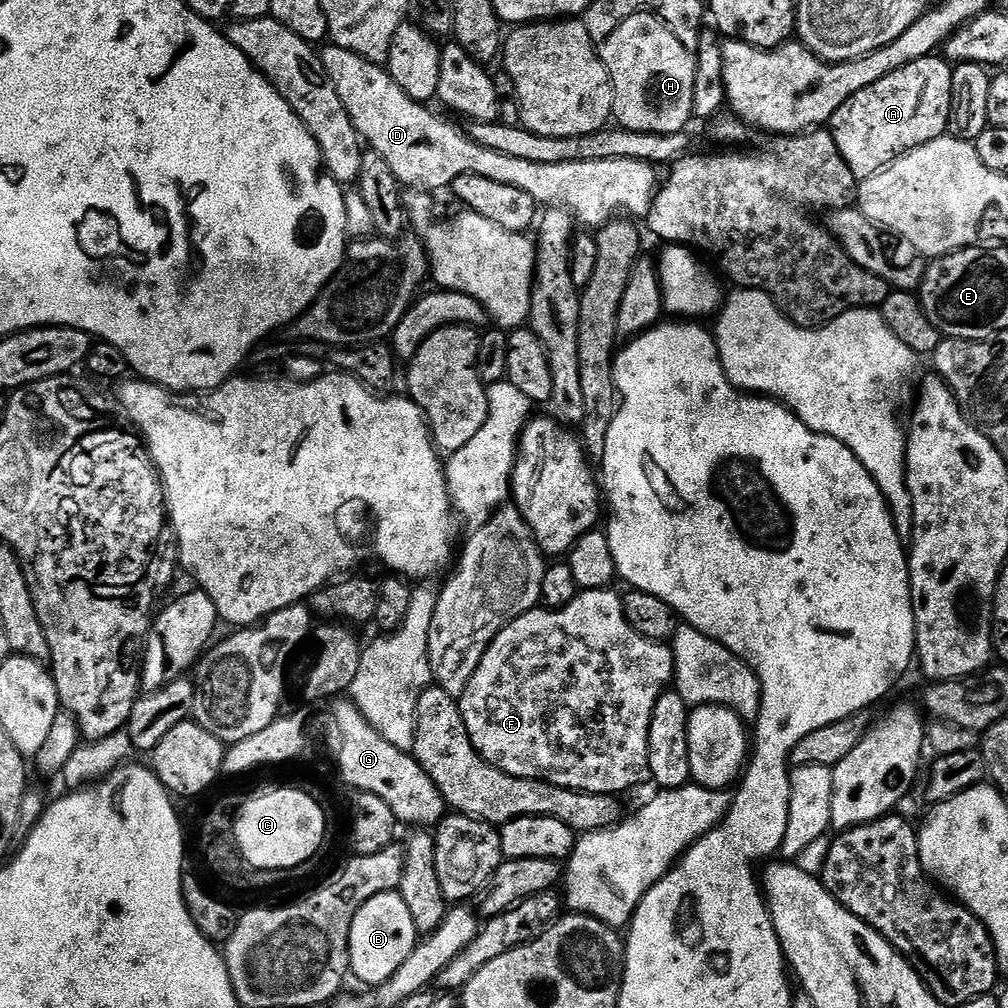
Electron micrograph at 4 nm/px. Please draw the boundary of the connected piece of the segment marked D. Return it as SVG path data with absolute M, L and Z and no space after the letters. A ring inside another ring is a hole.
M333 43L324 47L318 52L320 61L326 74L334 82L334 90L342 106L346 106L346 114L350 114L350 122L354 124L354 130L358 130L361 141L371 151L382 154L382 159L390 165L390 170L394 170L401 185L407 189L420 189L429 194L436 194L439 188L447 189L459 176L481 176L490 178L490 182L514 186L530 194L530 198L534 198L537 205L562 208L565 212L571 212L579 223L581 220L588 227L585 228L588 230L599 230L621 214L628 218L647 217L650 197L654 192L653 165L641 160L579 160L561 164L535 164L526 162L526 158L510 158L510 154L498 154L498 150L486 150L478 146L478 142L471 140L465 131L458 132L452 125L435 116L428 109L431 107L425 106L419 100L411 100L406 90L402 90L402 86L394 82L387 67L372 64L368 60L363 60L358 54Z

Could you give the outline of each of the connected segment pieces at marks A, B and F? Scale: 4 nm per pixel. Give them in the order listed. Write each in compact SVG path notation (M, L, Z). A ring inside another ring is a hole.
M936 54L910 62L851 96L833 114L832 137L857 181L870 178L898 157L947 133L952 109L952 69L947 59Z
M399 891L383 892L354 914L348 941L348 966L353 977L361 980L361 985L375 986L386 982L410 958L418 943L418 933L410 909L402 902Z
M593 588L591 590L581 591L574 598L574 602L570 602L565 608L553 608L551 610L537 606L531 612L522 614L518 619L510 621L505 628L490 642L490 646L486 650L486 654L482 654L482 662L478 662L478 670L474 670L474 674L468 679L466 690L458 698L460 705L460 713L462 714L462 722L466 722L466 734L470 734L470 742L472 748L478 750L478 754L486 762L490 762L493 768L502 770L506 774L510 774L519 780L541 780L547 784L554 786L562 786L569 788L575 792L588 792L589 794L602 794L603 796L616 796L620 792L628 792L631 788L636 788L639 784L649 783L652 780L652 771L650 770L650 750L648 749L648 739L650 738L650 718L654 712L654 706L661 694L666 691L666 686L673 683L676 671L674 670L674 658L672 657L671 647L667 643L651 640L645 636L640 636L630 626L628 619L624 614L624 601L619 595L615 596L612 590L608 588Z

